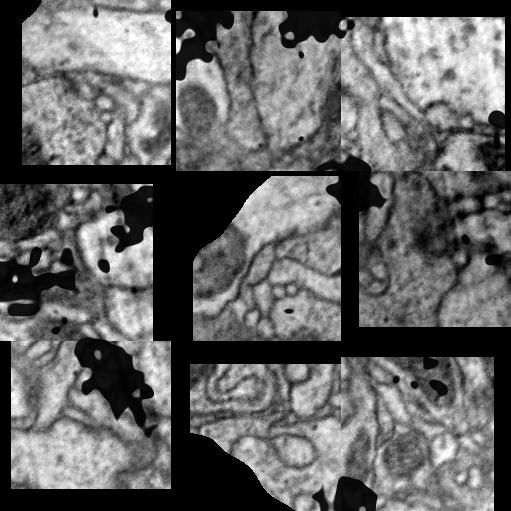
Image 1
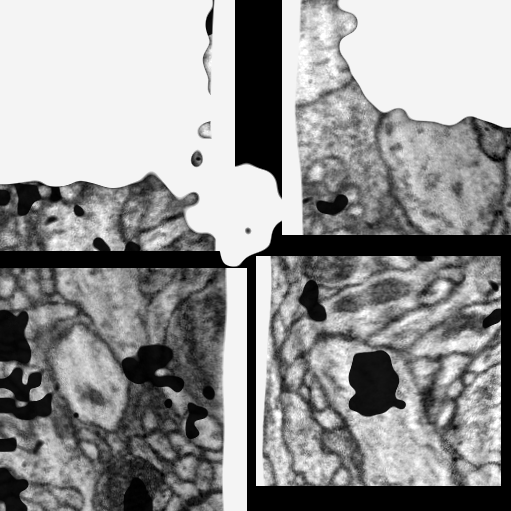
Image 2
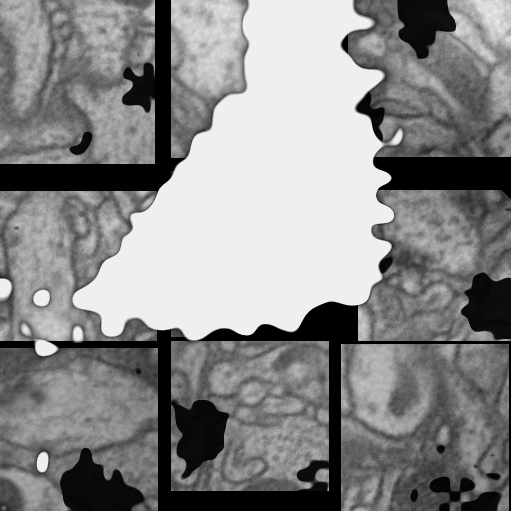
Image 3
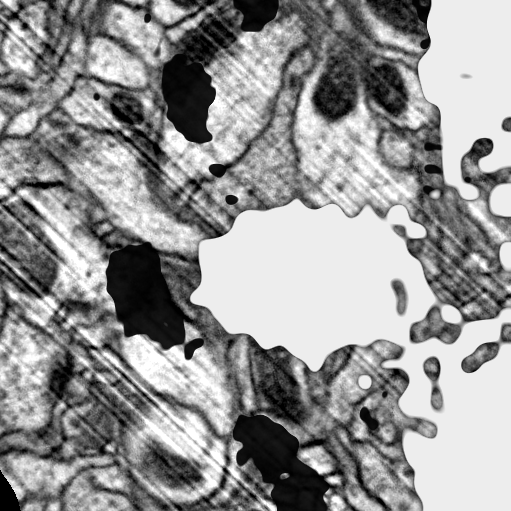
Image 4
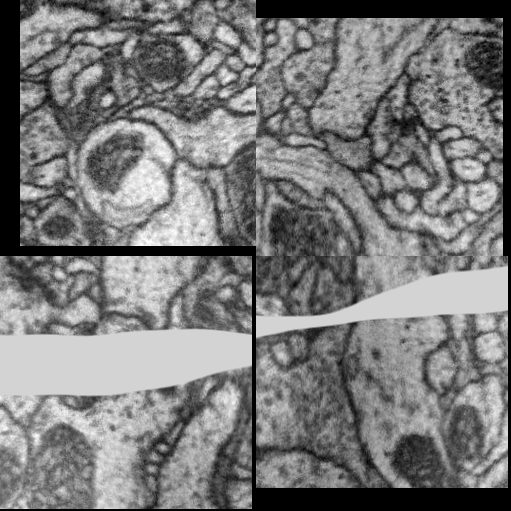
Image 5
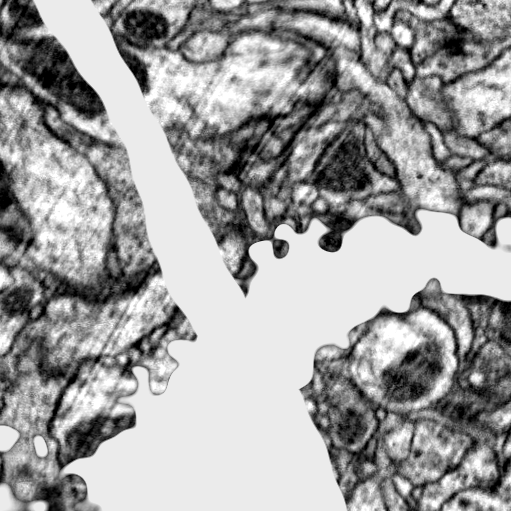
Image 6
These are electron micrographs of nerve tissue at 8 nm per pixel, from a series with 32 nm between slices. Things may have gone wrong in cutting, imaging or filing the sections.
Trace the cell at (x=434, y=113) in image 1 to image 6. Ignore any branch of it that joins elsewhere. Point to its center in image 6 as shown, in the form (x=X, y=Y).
(x=205, y=47)

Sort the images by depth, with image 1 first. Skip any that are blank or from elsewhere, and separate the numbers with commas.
1, 2, 3, 4, 5, 6

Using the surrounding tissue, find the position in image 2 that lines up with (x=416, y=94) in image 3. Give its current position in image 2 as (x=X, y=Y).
(x=285, y=303)

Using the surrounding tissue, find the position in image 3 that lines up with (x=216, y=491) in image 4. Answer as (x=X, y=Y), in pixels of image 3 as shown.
(x=402, y=436)

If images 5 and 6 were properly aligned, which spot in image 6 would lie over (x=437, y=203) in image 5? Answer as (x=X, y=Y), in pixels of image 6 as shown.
(x=383, y=12)

